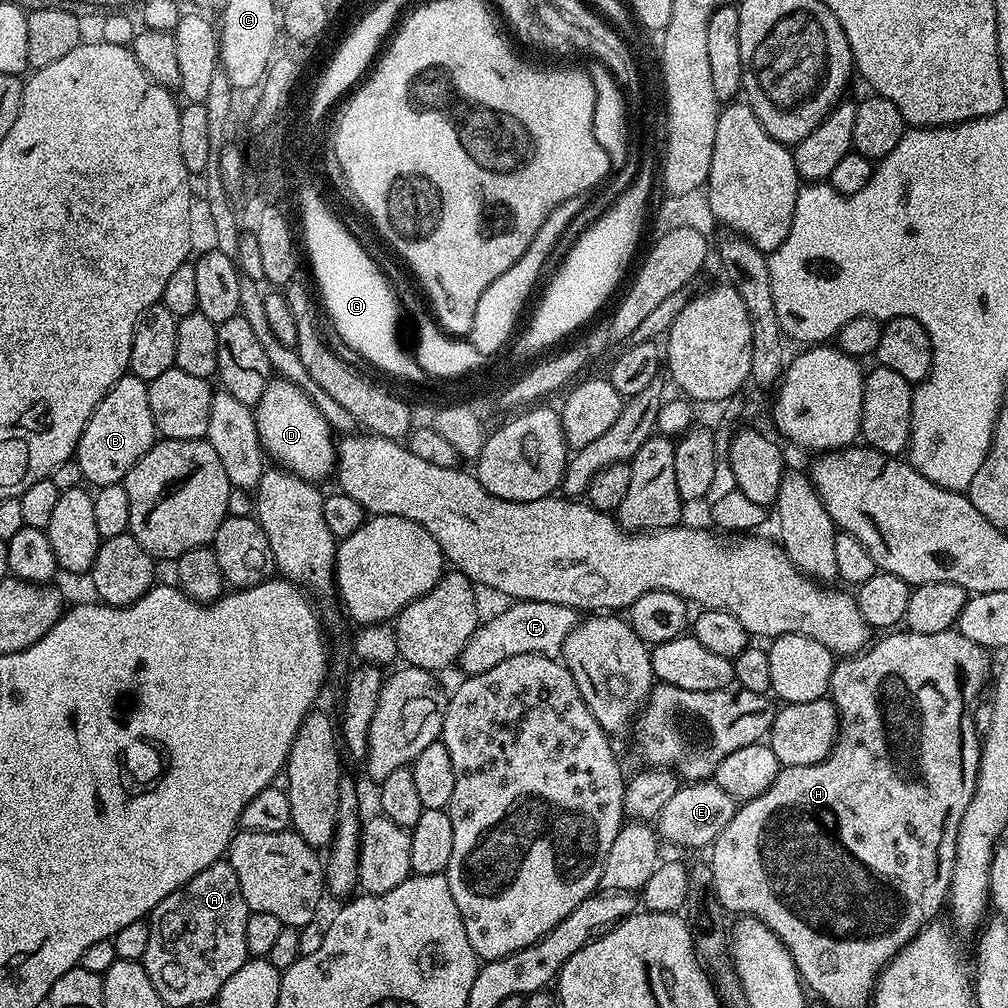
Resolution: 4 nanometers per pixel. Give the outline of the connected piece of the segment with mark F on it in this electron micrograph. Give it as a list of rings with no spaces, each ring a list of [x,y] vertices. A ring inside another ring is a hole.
[[[517,600],[507,605],[497,616],[483,621],[474,630],[470,642],[462,650],[458,661],[461,673],[477,676],[498,662],[506,662],[506,658],[514,658],[518,654],[538,654],[539,656],[559,657],[563,650],[566,636],[578,623],[577,609],[558,606],[554,602],[534,602],[533,600]]]

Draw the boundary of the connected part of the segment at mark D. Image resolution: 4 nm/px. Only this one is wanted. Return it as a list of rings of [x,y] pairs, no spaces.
[[[273,378],[268,381],[262,398],[254,405],[260,446],[277,465],[287,468],[303,480],[320,482],[323,476],[331,477],[336,467],[337,441],[334,431],[323,418],[311,398],[290,381]]]

